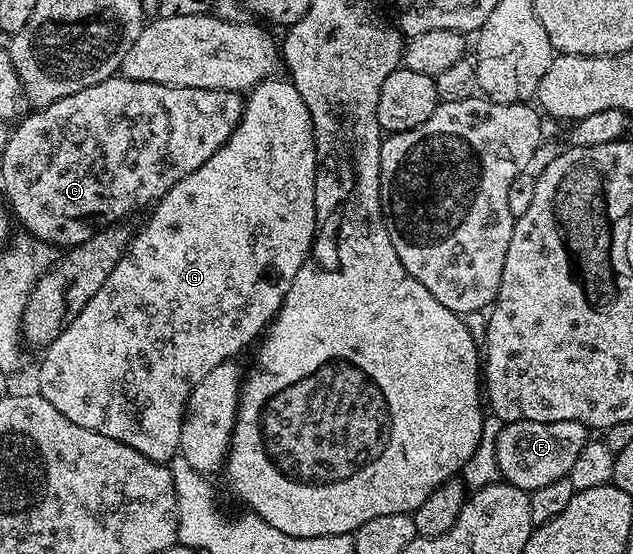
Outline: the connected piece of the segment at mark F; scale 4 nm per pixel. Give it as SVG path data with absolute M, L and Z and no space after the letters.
M506 422L495 444L497 473L510 486L526 492L538 490L569 475L586 441L587 428L578 422Z

